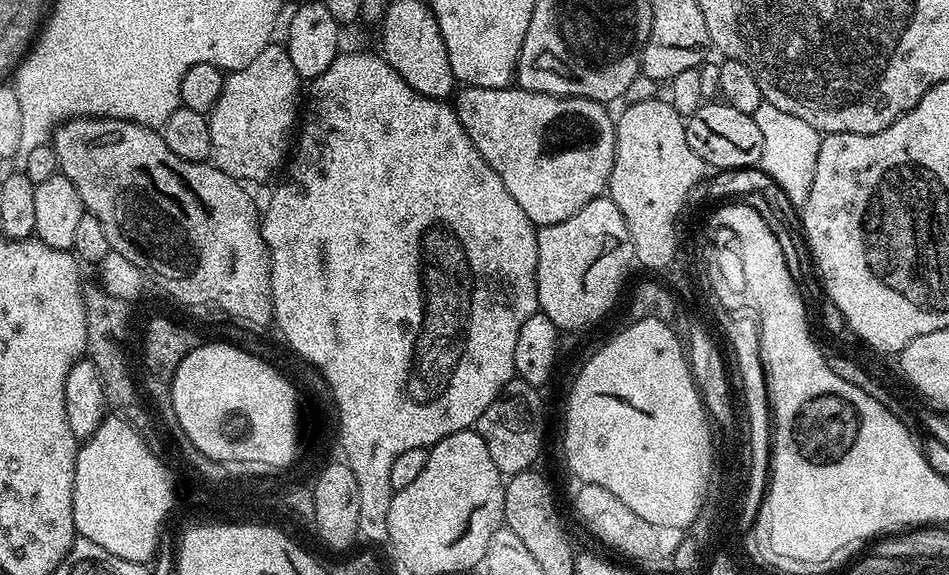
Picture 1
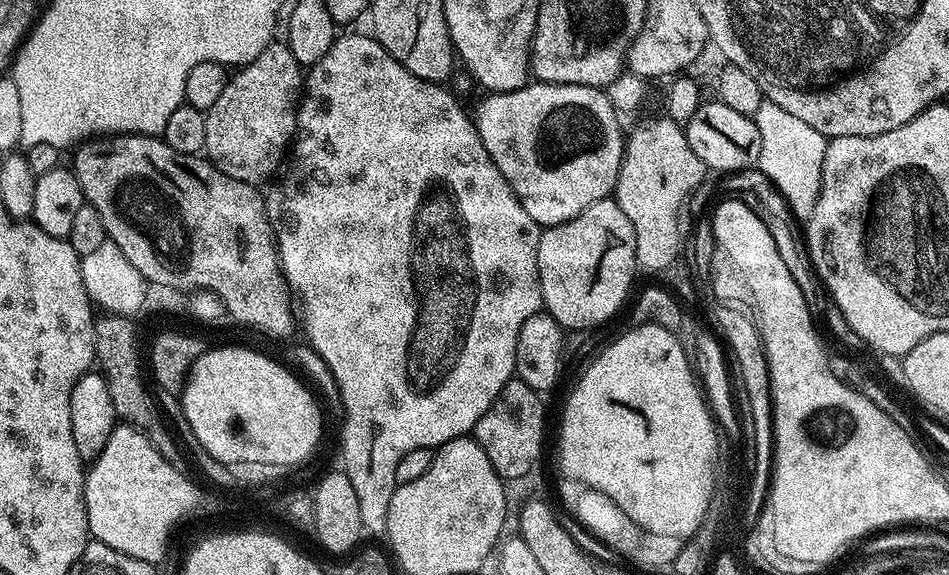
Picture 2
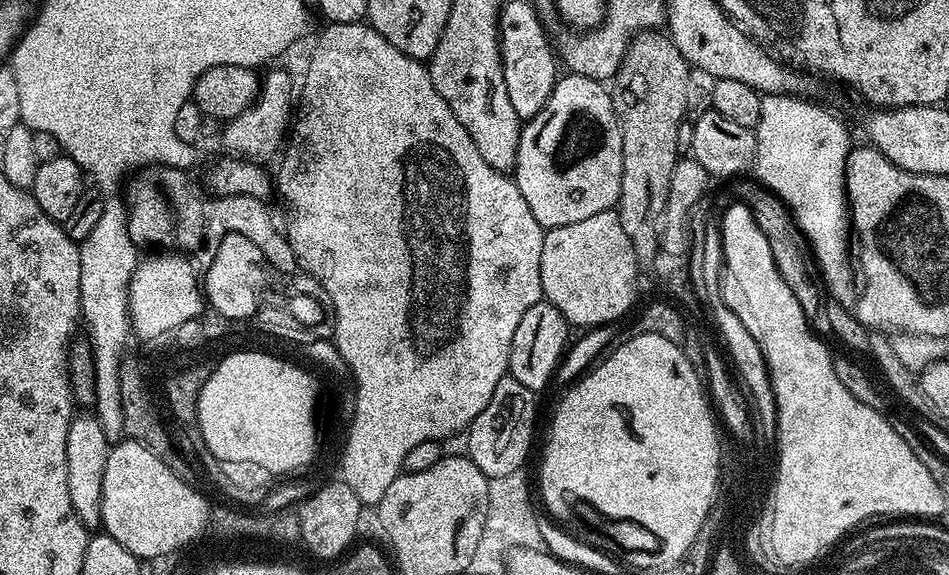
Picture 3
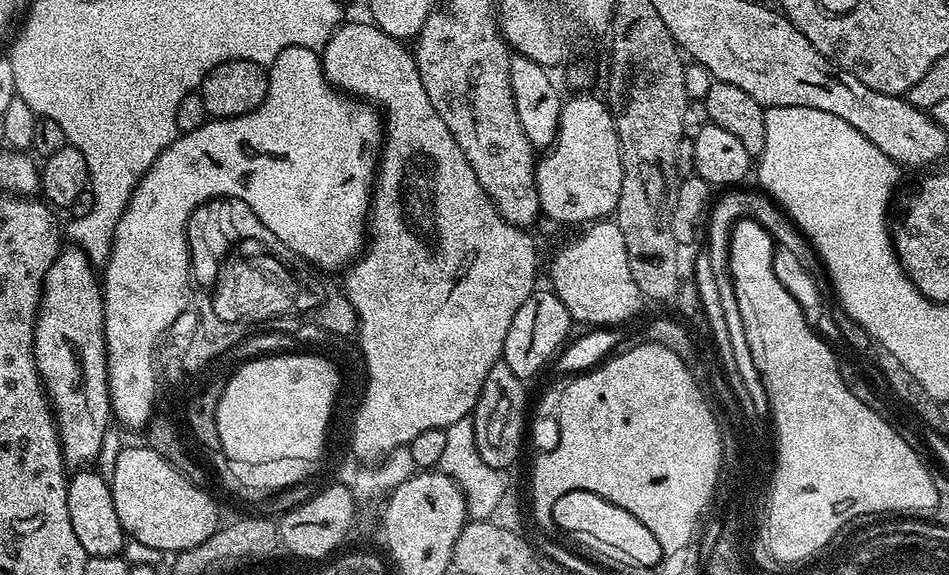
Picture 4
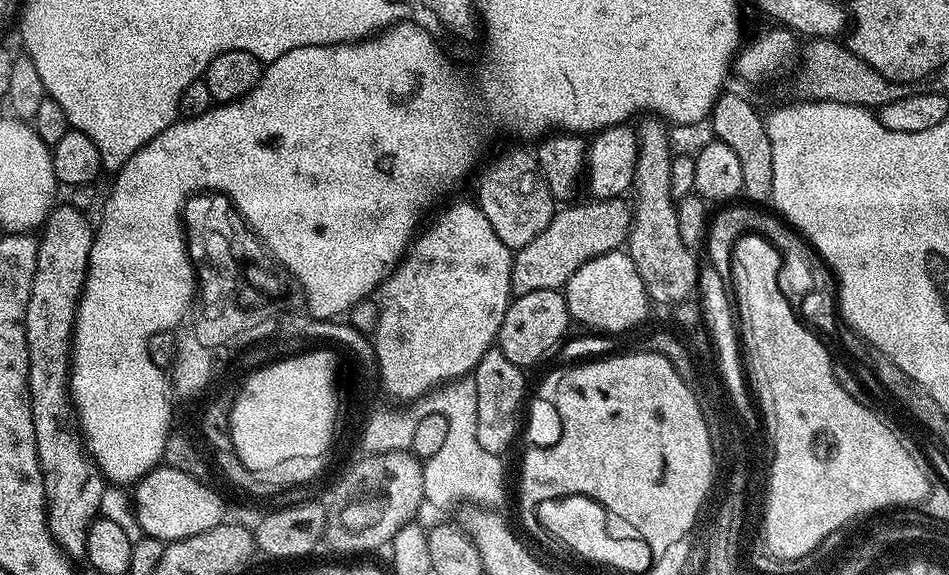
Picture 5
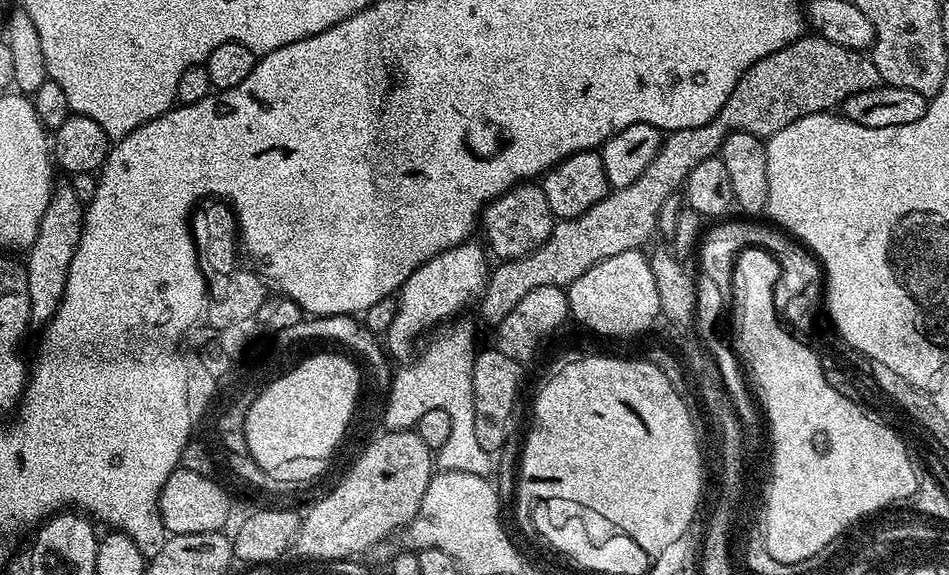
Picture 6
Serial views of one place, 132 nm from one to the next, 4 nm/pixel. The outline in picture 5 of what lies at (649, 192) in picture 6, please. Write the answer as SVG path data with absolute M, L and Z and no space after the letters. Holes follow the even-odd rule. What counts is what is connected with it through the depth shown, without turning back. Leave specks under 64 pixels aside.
M809 39L805 44L808 45L805 48L803 45L802 48L804 77L800 80L805 97L879 110L885 108L890 102L905 100L910 95L909 85L896 84L893 80L887 80L860 56L849 51L839 39ZM624 198L602 200L589 199L589 204L569 203L553 214L552 221L532 242L522 246L512 258L512 291L516 296L530 294L530 290L560 290L567 285L568 279L588 260L598 258L607 252L625 247L628 231L632 225L632 210Z

